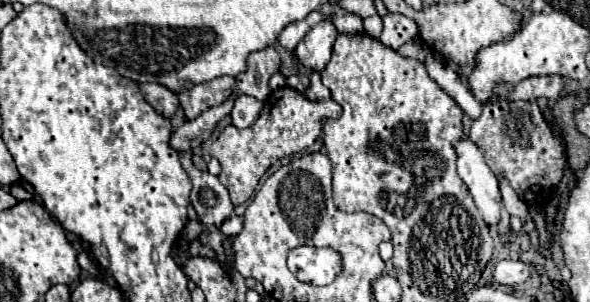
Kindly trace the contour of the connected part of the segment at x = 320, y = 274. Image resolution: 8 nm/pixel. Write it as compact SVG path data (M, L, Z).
M297 247L289 251L287 267L291 273L311 285L327 285L341 271L341 257L333 249L323 247Z

